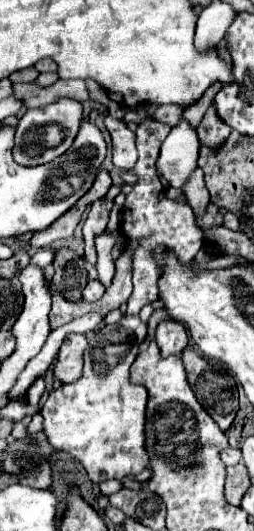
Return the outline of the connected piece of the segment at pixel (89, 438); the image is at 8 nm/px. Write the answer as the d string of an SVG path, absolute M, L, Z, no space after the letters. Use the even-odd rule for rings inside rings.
M124 316L122 324L106 326L90 342L84 356L84 376L74 384L62 384L52 390L44 408L44 432L48 442L76 460L80 460L92 482L100 484L104 480L122 480L128 474L140 474L148 464L148 454L144 448L144 422L146 422L146 400L148 392L144 386L134 386L130 382L130 366L138 354L140 342L146 338L148 324L138 316Z

